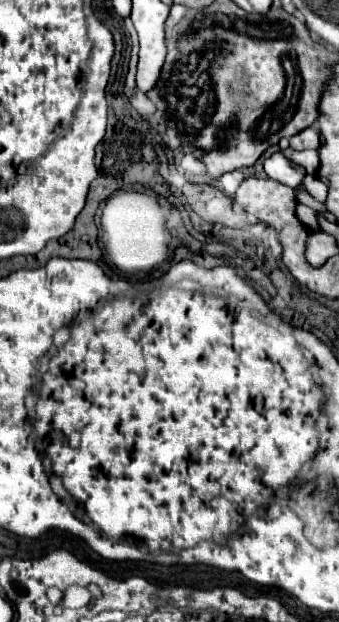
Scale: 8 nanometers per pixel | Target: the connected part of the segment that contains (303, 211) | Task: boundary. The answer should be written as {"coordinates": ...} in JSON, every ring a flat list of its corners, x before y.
{"coordinates":[[297,204,297,218,307,224,307,226,313,226,313,230,317,232,319,226,317,226,317,220,315,220,315,210,313,208,307,208,305,204]]}

